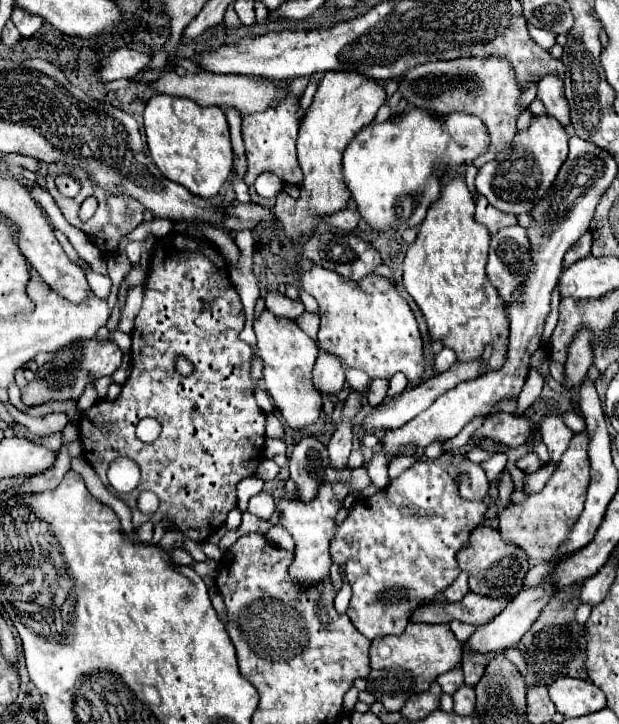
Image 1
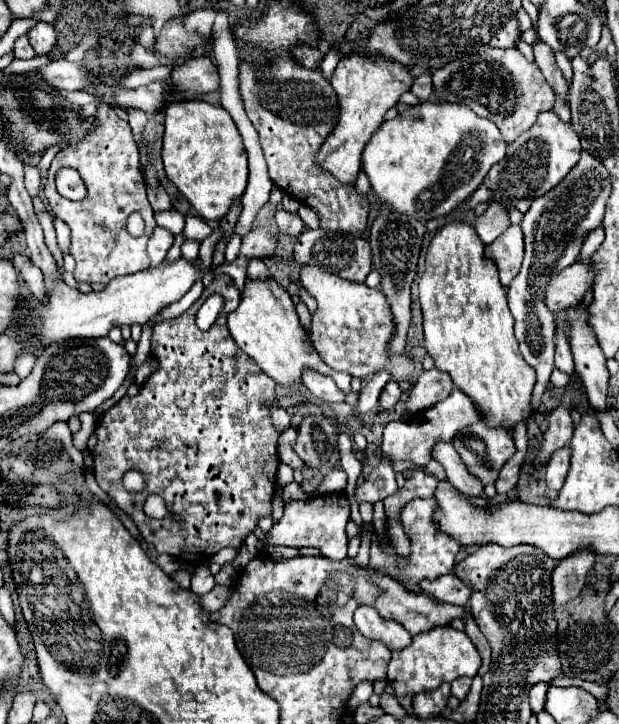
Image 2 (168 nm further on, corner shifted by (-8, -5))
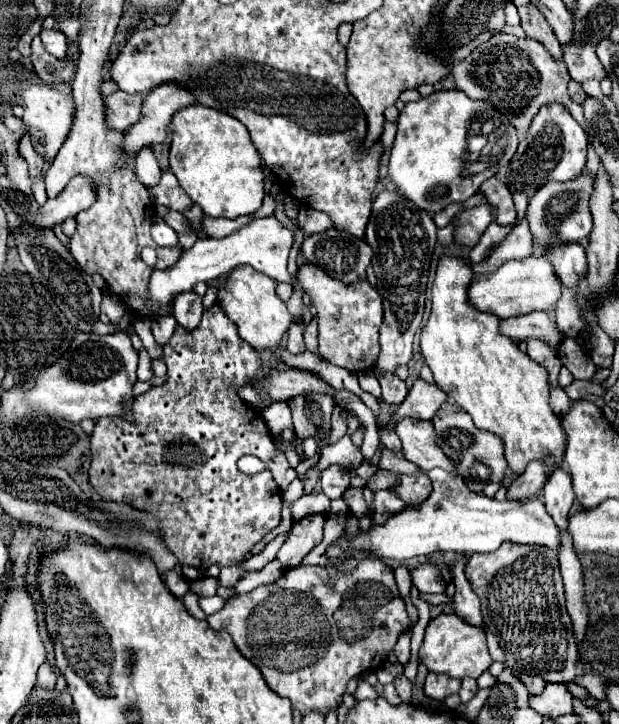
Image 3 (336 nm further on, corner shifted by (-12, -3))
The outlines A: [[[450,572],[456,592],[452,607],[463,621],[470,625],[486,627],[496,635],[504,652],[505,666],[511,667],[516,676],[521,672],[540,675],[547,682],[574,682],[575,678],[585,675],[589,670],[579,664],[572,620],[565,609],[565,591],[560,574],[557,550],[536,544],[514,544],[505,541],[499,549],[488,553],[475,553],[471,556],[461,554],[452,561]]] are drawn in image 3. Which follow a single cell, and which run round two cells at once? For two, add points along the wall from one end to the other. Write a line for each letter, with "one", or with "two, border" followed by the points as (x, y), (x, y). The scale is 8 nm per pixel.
A: two, border (469, 556), (464, 567), (464, 573), (471, 588), (480, 600), (480, 613), (483, 623)

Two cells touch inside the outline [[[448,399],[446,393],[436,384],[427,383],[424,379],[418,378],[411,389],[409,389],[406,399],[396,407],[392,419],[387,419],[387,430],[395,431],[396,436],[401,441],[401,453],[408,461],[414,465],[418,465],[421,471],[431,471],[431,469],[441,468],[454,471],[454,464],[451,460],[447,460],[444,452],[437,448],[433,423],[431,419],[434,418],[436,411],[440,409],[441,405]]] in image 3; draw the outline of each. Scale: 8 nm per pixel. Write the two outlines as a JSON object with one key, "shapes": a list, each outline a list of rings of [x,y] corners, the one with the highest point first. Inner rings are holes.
{"shapes":[[[[418,378],[409,389],[403,403],[394,409],[396,413],[392,415],[392,419],[387,419],[387,430],[395,431],[396,422],[403,417],[431,421],[445,399],[448,399],[448,396],[438,385],[427,383],[424,379]]],[[[403,417],[396,422],[396,436],[401,441],[401,453],[408,461],[418,465],[421,471],[441,468],[454,471],[454,464],[447,460],[444,452],[437,448],[433,423],[411,417]]]]}

